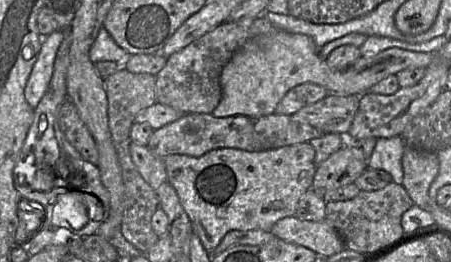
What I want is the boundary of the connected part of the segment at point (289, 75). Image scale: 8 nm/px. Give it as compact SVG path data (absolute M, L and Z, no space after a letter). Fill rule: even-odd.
M276 29L247 41L224 65L220 77L222 98L211 114L217 118L262 117L274 114L285 94L303 83L318 84L331 94L360 96L389 75L396 75L409 68L426 68L431 63L433 55L434 53L430 52L388 48L371 56L361 55L348 68L335 70L320 56L319 48L311 37Z

